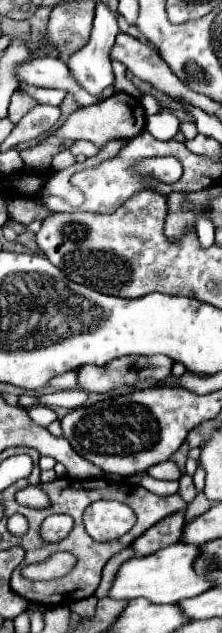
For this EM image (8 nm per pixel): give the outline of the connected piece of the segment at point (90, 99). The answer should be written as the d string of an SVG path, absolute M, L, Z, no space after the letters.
M51 57L31 59L31 61L27 61L25 65L21 65L17 69L17 77L19 77L19 81L25 81L29 85L63 89L63 91L67 91L67 93L71 93L75 97L75 101L77 101L79 107L87 107L87 105L93 105L99 102L97 97L89 95L73 79L69 67L61 59L51 59Z

